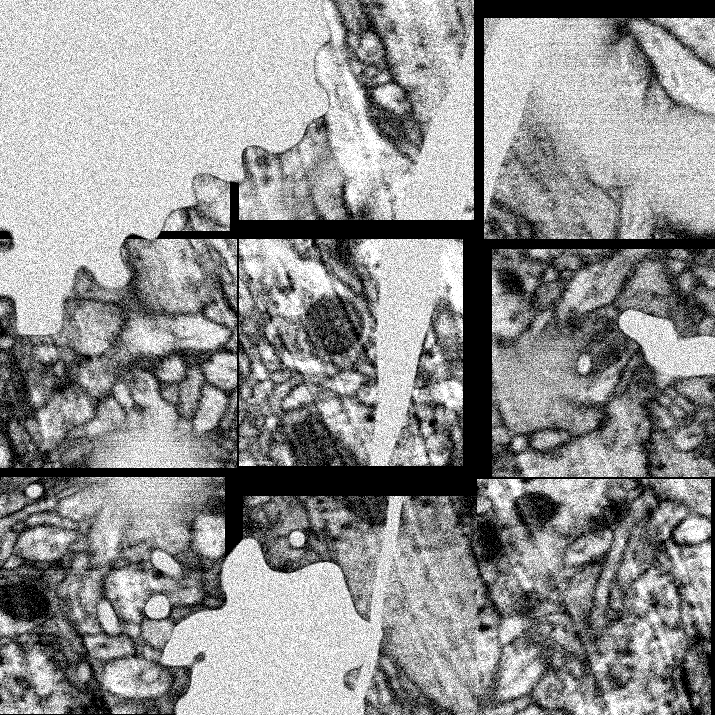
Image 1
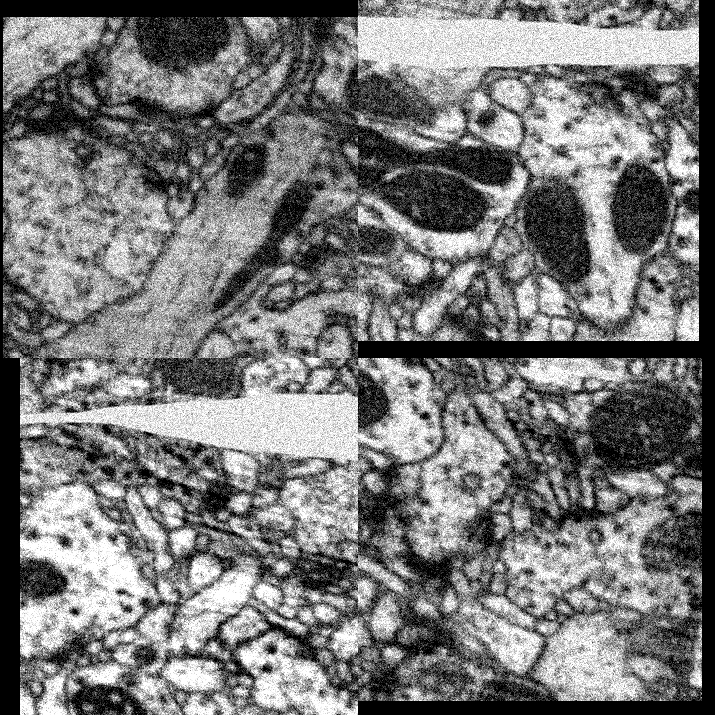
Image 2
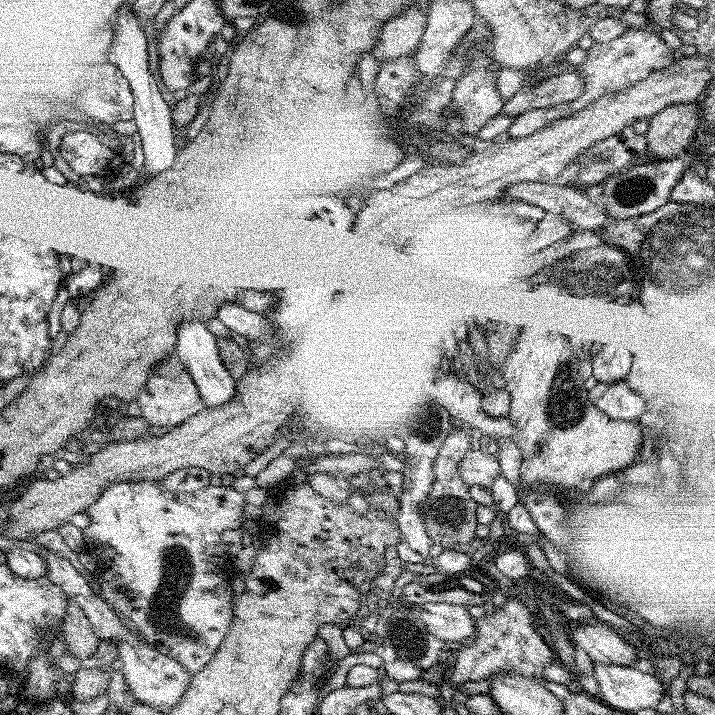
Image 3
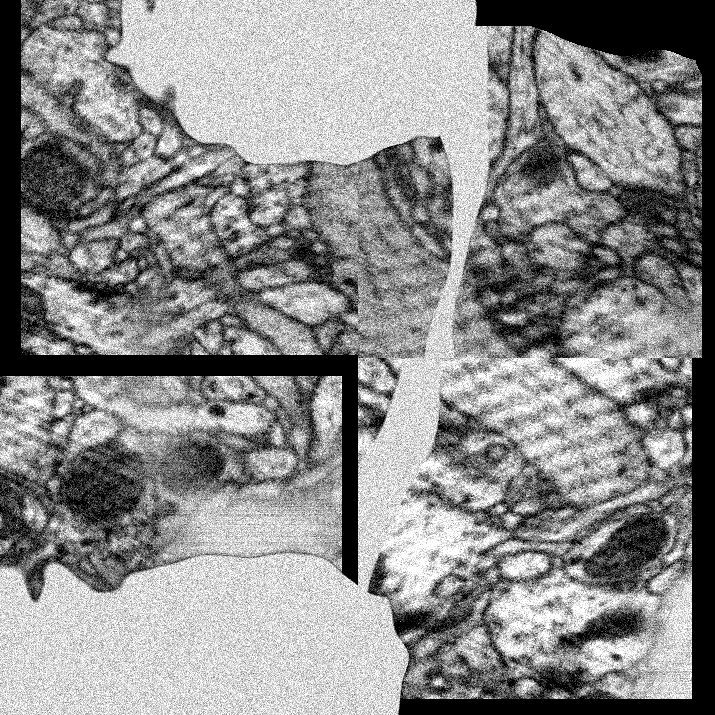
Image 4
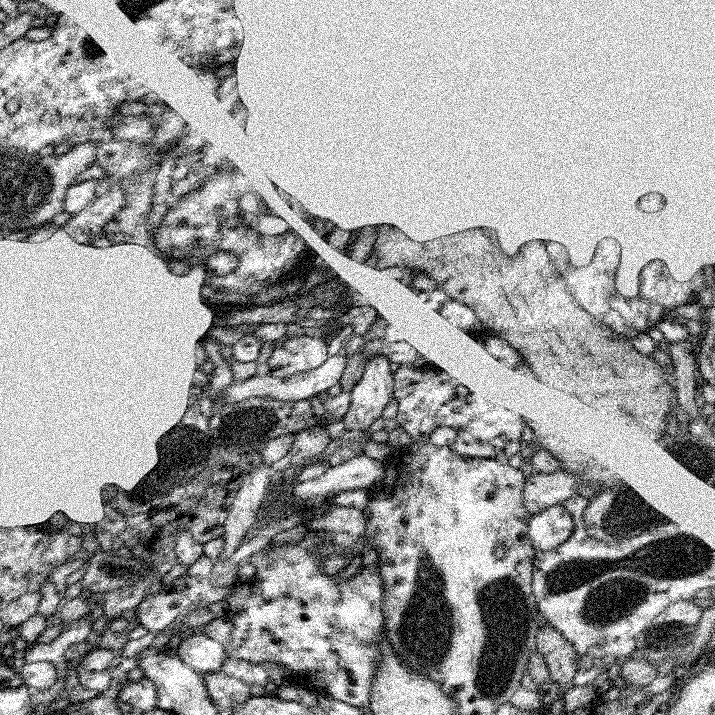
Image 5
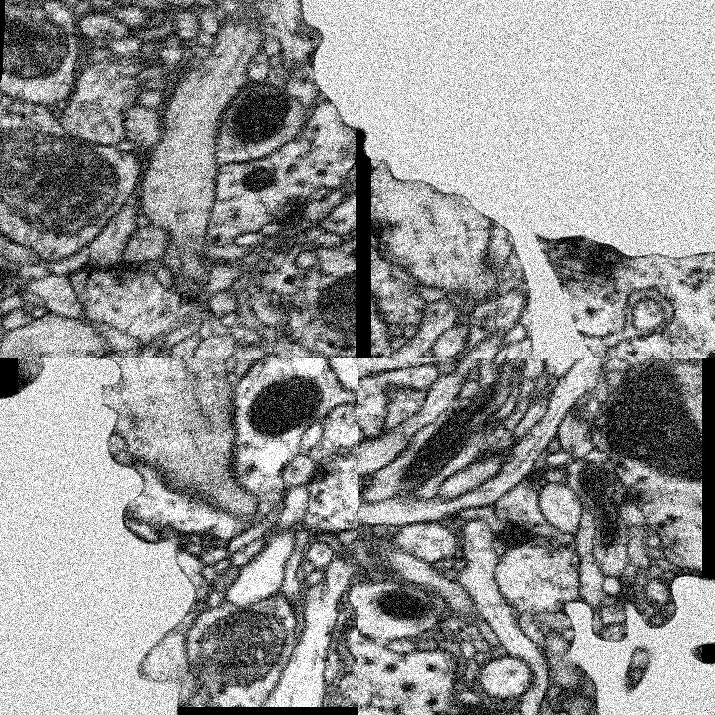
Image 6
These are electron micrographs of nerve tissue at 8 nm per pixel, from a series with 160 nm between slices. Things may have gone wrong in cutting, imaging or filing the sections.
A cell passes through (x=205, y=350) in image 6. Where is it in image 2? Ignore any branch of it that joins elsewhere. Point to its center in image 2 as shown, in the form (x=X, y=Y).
(x=514, y=648)

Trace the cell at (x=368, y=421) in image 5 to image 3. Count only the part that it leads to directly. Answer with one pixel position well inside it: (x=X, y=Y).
(x=195, y=347)

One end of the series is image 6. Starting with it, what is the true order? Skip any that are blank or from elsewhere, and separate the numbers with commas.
6, 1, 3, 4, 5, 2

